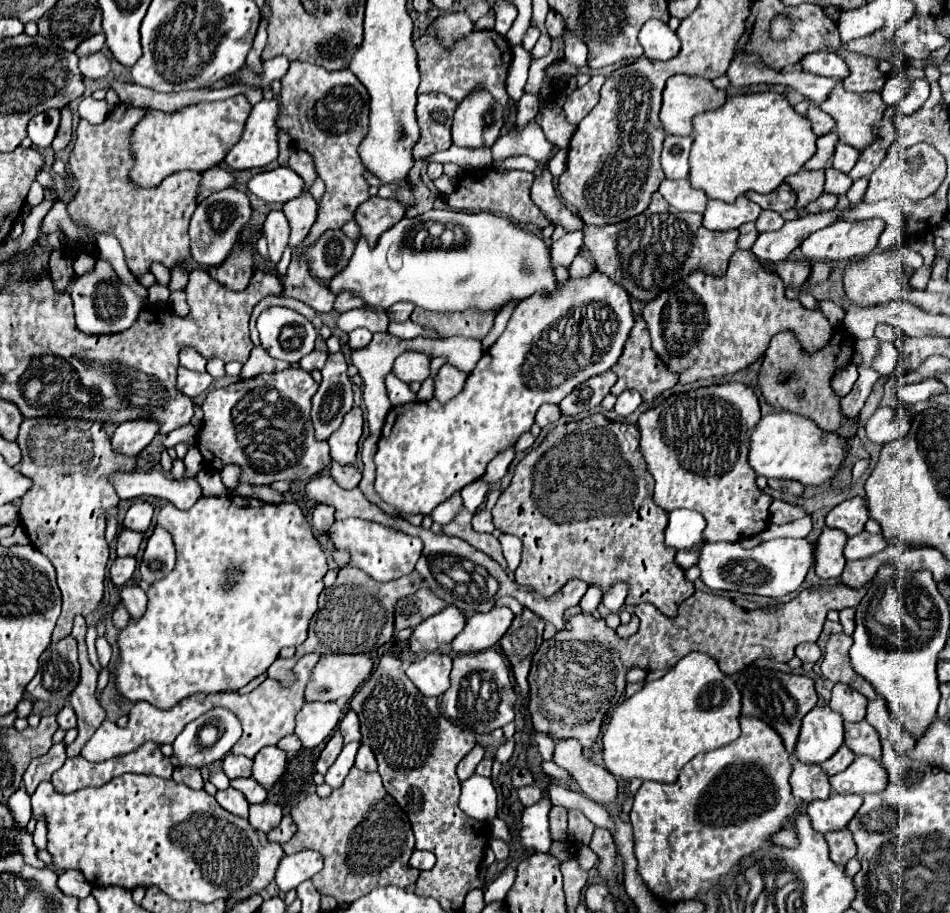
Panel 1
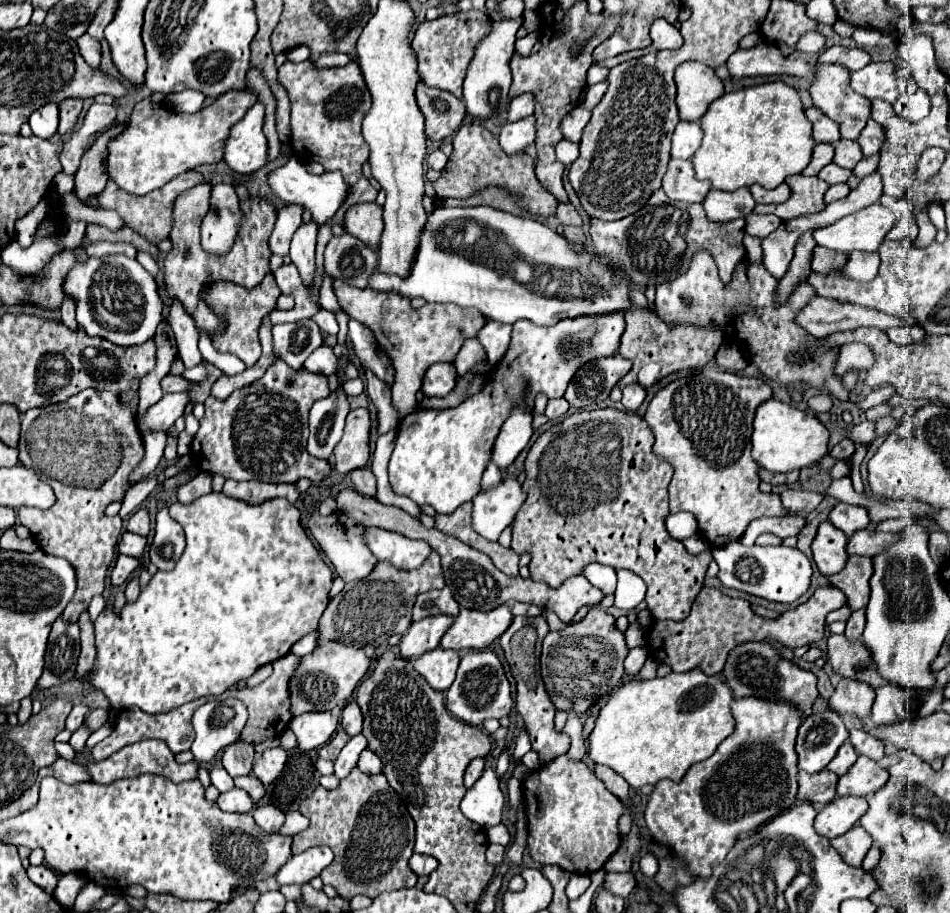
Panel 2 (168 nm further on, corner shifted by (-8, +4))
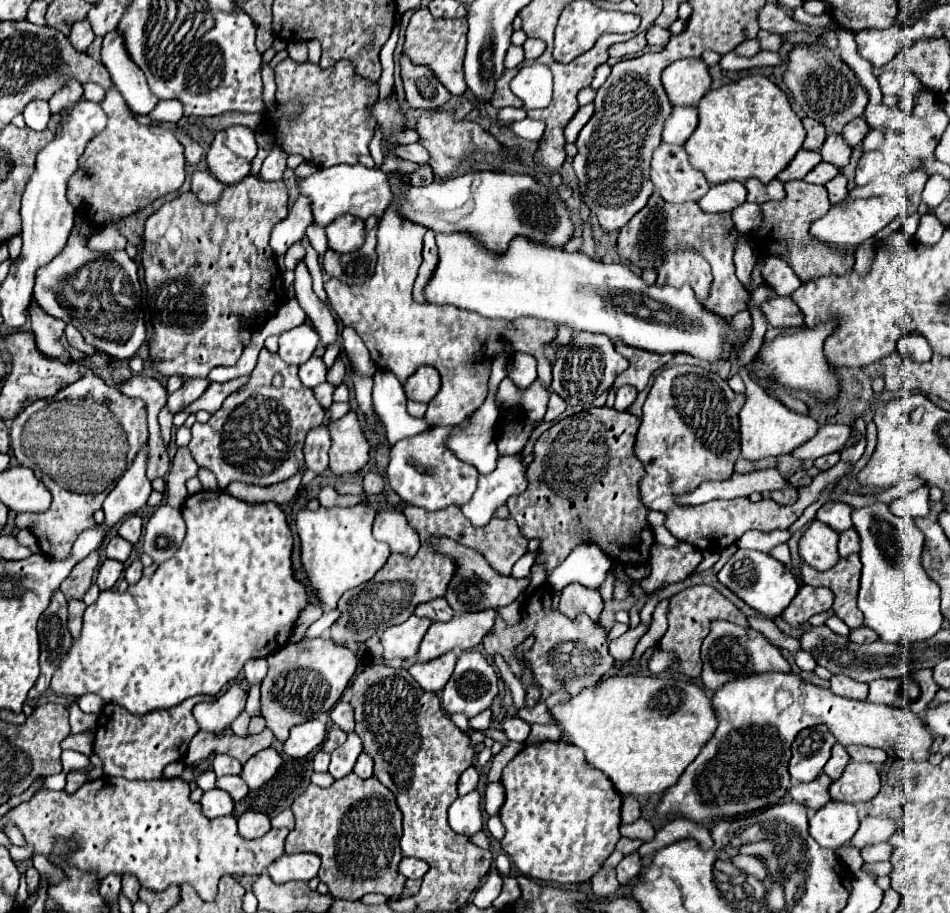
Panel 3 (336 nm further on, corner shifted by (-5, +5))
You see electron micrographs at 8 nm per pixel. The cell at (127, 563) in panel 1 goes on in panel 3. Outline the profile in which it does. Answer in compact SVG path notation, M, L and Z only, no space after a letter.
M106 559L100 569L98 569L98 577L96 577L96 585L100 587L100 591L106 591L106 589L112 589L118 581L118 577L122 575L122 563L114 561L114 559Z

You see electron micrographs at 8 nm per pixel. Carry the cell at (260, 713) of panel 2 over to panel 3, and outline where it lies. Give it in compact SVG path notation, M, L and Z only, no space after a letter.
M190 697L176 707L152 711L142 717L132 715L120 705L104 705L94 735L94 753L104 761L104 775L142 781L160 779L162 769L168 763L184 759L190 739L198 733L198 723L192 715L192 707L204 699L212 701L214 697Z

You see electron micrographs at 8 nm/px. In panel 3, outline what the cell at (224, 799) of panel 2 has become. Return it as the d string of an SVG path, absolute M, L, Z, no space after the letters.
M220 789L204 791L202 799L200 799L200 805L202 805L202 815L206 815L208 819L230 815L232 809L234 809L232 797L226 791L220 791Z

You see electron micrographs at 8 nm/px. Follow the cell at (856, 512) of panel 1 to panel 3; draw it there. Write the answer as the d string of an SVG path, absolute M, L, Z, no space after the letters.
M828 501L826 505L822 505L818 509L816 517L818 517L818 521L832 527L836 533L842 533L842 531L852 527L850 511L852 511L850 505L844 505L844 503L838 503L838 501Z

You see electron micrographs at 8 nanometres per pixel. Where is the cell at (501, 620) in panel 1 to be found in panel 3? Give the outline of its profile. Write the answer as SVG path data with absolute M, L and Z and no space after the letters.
M478 611L478 613L460 613L454 615L448 623L432 623L428 627L420 651L416 655L416 661L432 661L434 657L440 657L448 651L464 651L472 649L478 643L482 643L482 637L492 629L494 625L494 611Z

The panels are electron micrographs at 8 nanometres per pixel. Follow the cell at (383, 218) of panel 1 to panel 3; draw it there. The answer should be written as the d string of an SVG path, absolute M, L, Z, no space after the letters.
M342 215L326 227L328 249L336 253L348 253L358 249L364 243L364 235L364 223L360 219L352 219L352 215Z

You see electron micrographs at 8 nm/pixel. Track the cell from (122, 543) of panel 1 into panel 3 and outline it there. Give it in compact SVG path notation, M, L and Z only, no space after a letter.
M114 535L114 537L108 541L108 545L104 547L106 557L108 557L108 559L114 559L114 561L120 561L120 563L124 563L124 561L128 559L130 551L132 551L132 545L130 545L126 539L118 537L118 535Z

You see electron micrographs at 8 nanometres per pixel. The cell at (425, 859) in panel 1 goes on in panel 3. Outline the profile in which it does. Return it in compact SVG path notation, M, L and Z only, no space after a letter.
M404 857L404 859L400 861L398 871L400 871L406 879L420 879L420 877L426 875L426 871L428 871L428 863L422 861L422 859Z

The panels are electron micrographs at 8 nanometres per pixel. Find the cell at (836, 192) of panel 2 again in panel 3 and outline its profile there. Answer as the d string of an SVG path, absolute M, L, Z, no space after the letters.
M836 175L836 179L832 179L830 183L826 183L826 189L830 193L830 203L840 203L846 199L848 189L846 189L846 175Z

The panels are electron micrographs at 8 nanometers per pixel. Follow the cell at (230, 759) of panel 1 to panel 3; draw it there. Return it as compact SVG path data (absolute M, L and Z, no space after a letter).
M216 755L214 761L212 761L212 769L214 769L216 777L222 777L222 775L238 775L242 771L242 765L234 757Z

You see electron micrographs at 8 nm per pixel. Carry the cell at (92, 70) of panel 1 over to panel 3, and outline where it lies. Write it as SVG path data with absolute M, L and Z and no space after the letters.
M82 19L82 21L76 21L72 25L72 31L68 35L70 43L78 49L78 51L86 51L94 39L94 33L92 33L92 27L88 23L88 19Z

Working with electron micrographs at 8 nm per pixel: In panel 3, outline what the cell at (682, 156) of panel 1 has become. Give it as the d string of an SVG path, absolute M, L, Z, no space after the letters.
M672 107L672 115L668 115L668 123L664 123L662 141L684 145L684 141L694 133L696 125L698 125L696 107Z

